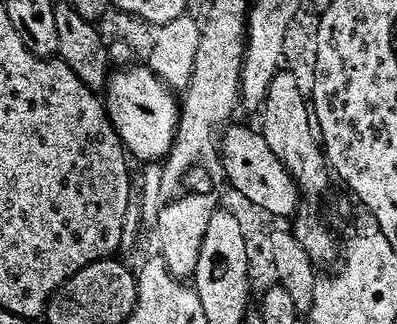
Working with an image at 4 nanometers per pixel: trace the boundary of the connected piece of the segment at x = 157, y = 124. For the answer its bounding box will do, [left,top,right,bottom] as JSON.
[108,65,180,164]

